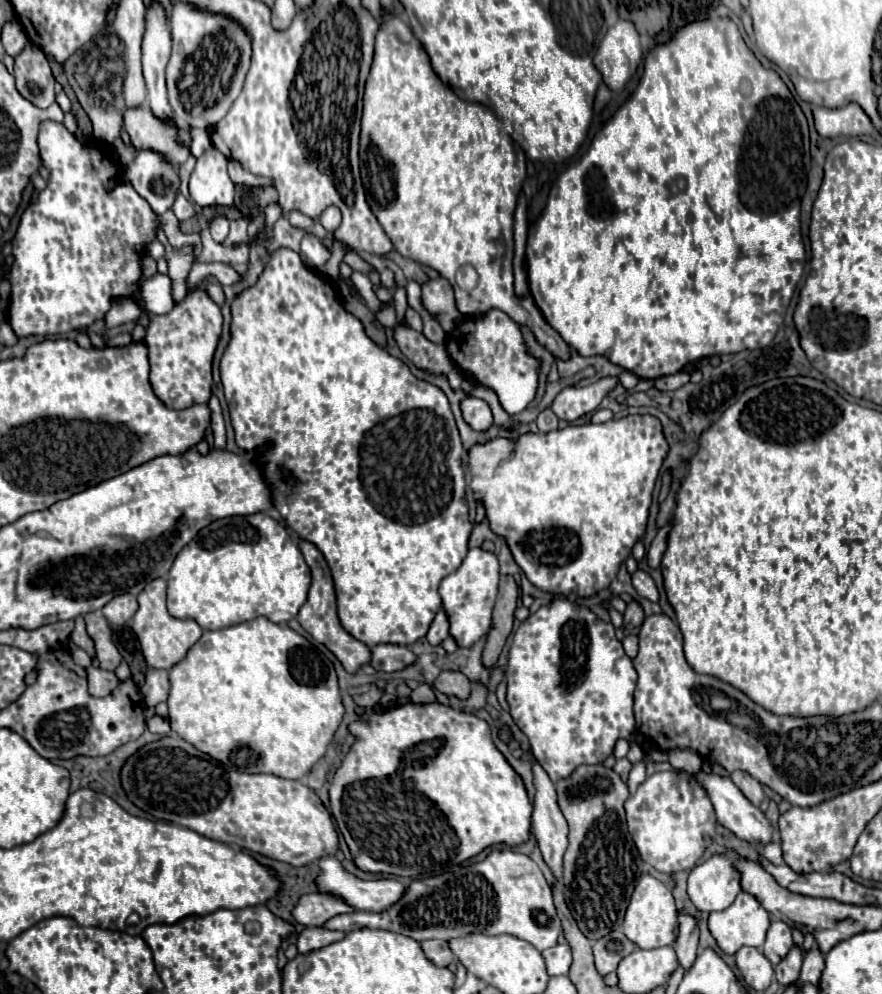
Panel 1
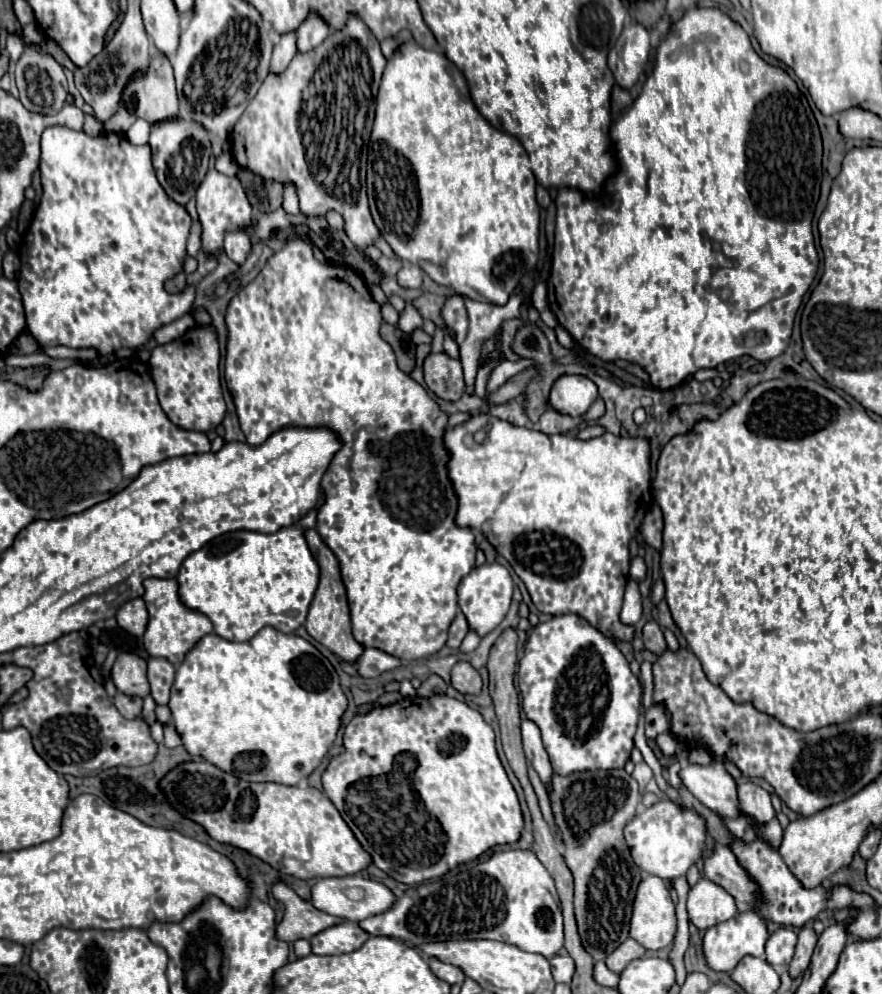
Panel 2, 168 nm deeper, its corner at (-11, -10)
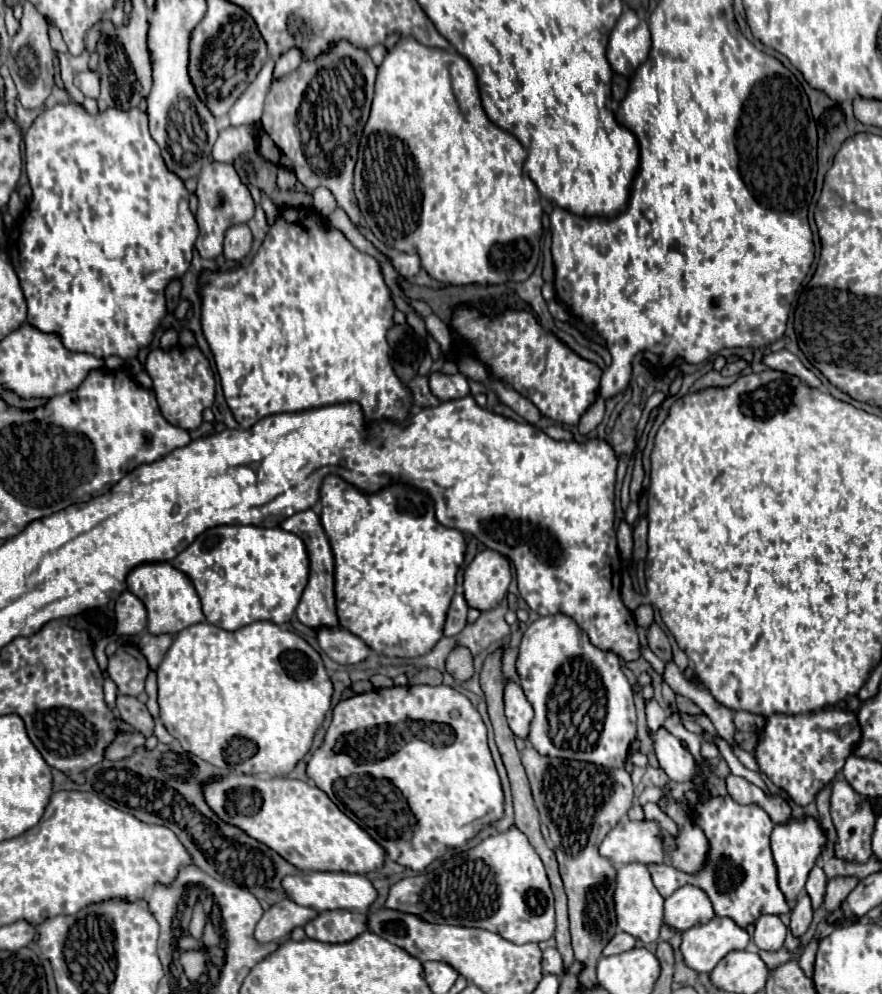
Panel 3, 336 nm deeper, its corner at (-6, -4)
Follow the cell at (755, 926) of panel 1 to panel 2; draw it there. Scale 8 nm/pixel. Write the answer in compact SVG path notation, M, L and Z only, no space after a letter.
M749 909L743 911L735 917L731 917L729 921L723 921L711 929L705 931L703 935L703 957L709 969L713 971L733 971L735 965L741 961L741 957L745 955L753 955L753 957L763 957L765 955L765 941L767 941L769 933L765 927L765 921L757 915L757 911Z

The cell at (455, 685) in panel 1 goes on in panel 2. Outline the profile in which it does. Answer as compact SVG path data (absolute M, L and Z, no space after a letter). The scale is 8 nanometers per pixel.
M459 661L451 669L451 685L461 693L477 695L481 691L481 675L471 663Z

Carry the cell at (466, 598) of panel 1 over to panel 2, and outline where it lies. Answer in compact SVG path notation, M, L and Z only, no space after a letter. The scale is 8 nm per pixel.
M485 563L481 567L475 567L459 583L459 607L465 613L469 627L477 631L481 637L493 631L503 621L511 605L511 595L513 595L513 579L507 567L499 563Z

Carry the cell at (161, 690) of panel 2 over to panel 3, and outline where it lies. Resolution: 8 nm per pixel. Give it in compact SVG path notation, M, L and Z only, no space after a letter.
M150 633L142 635L140 649L152 671L156 671L158 665L162 663L162 657L166 655L166 649L170 649L172 639L174 639L172 635L150 635Z

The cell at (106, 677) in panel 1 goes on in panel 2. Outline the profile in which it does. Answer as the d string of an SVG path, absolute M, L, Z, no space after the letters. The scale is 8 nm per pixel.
M117 693L115 699L113 699L115 707L119 709L119 713L125 717L125 719L139 719L141 717L141 709L143 709L143 699L139 697L129 697L129 695L123 695L123 693Z

